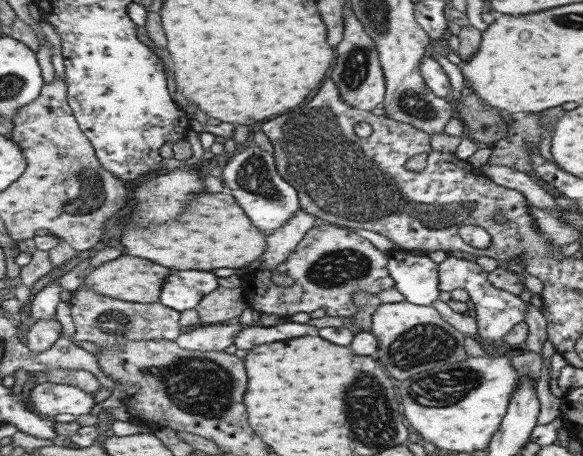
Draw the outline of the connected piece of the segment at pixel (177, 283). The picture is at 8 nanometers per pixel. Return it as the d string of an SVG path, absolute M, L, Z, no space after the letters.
M174 269L164 283L160 302L178 312L192 310L206 294L214 292L219 286L218 276L212 270Z

